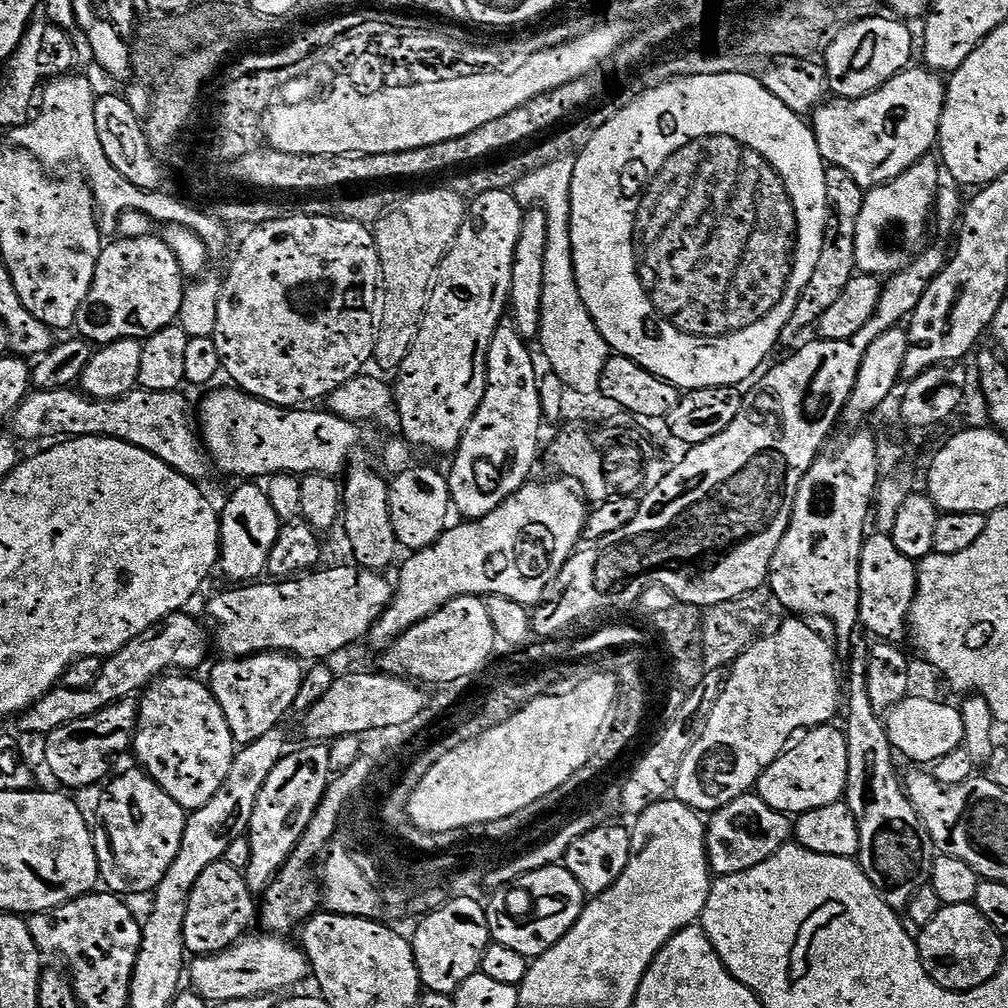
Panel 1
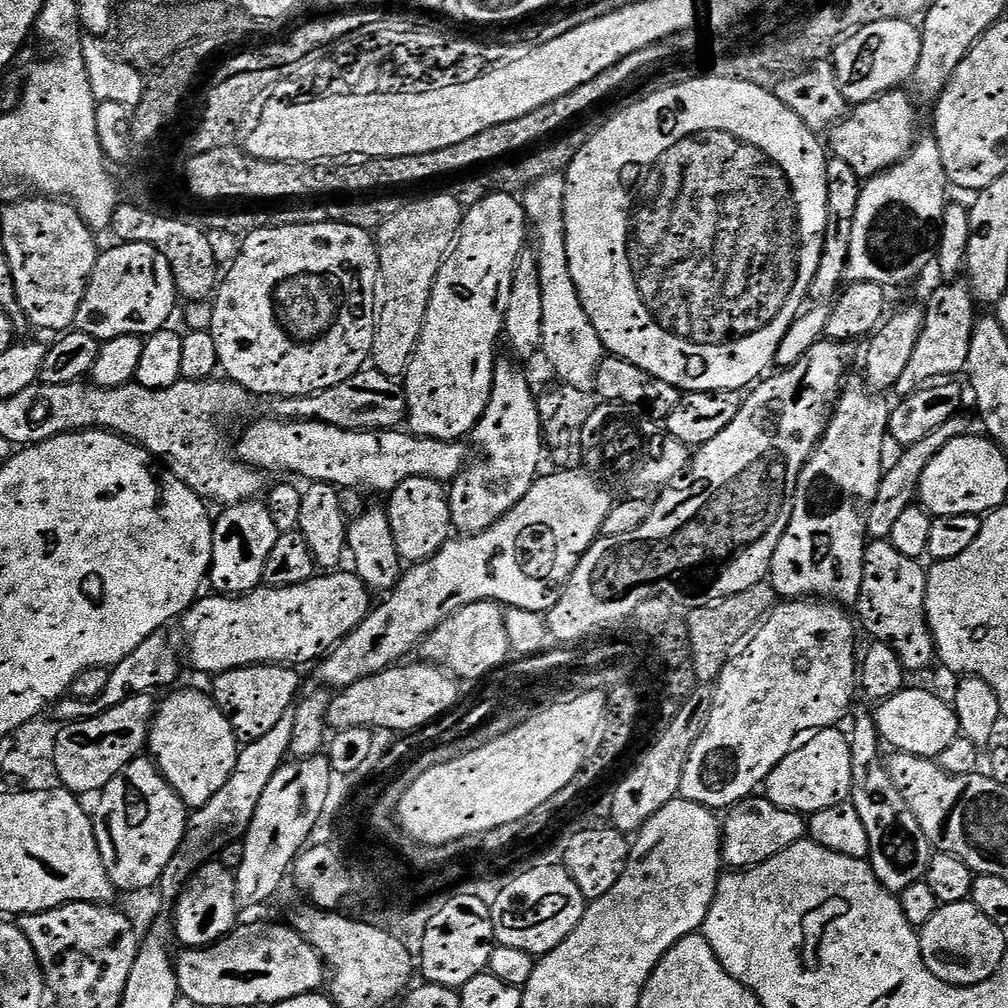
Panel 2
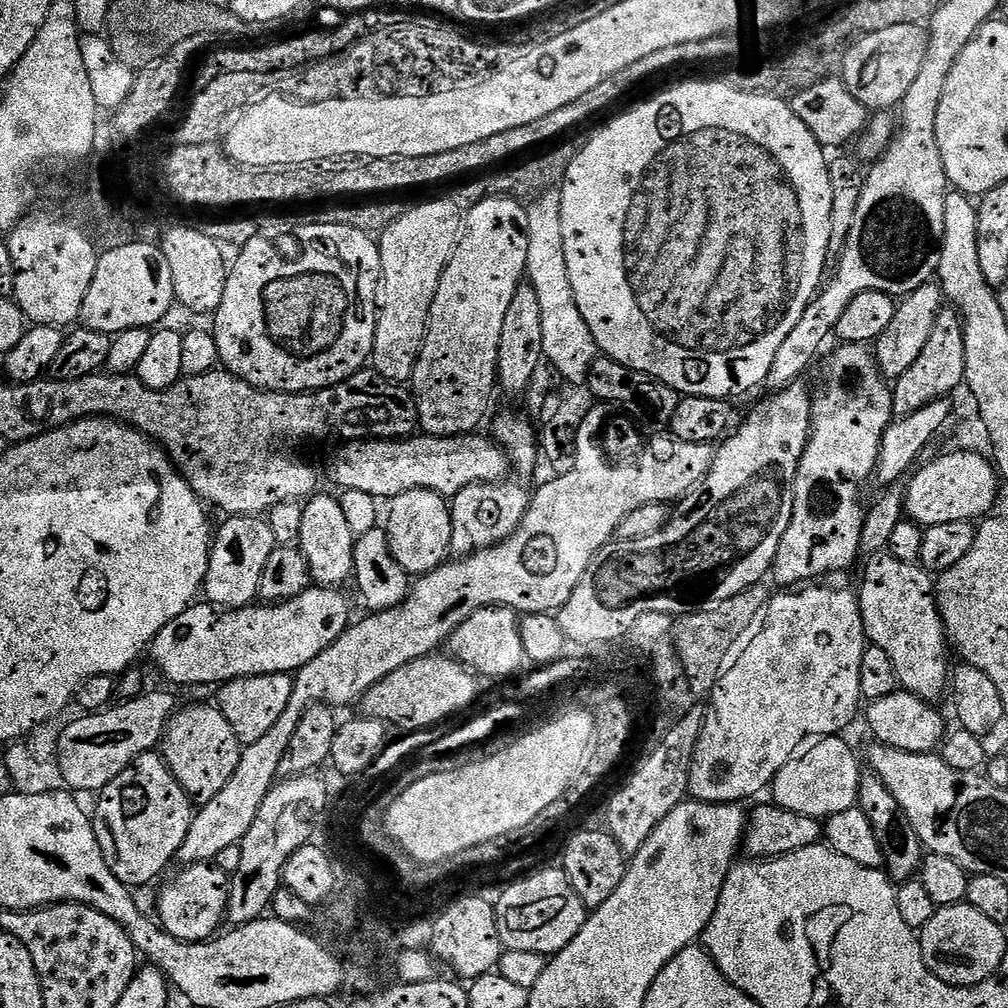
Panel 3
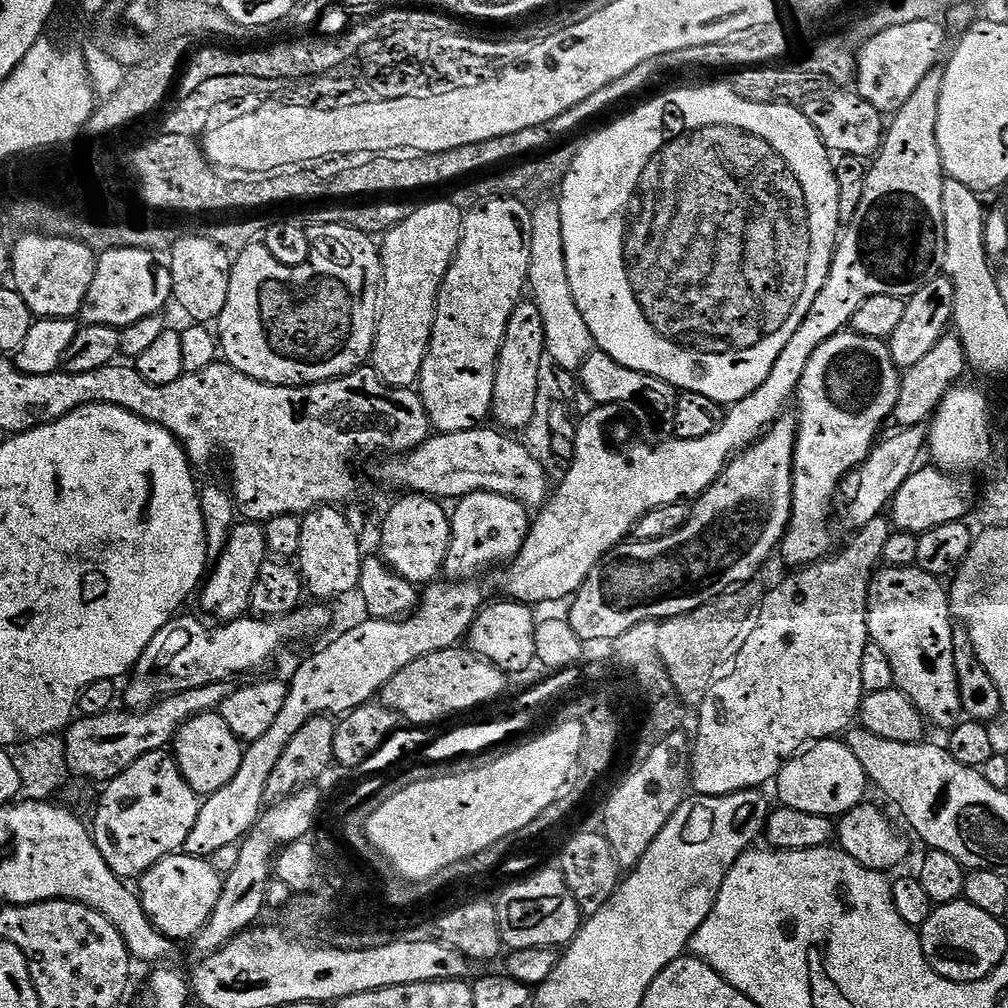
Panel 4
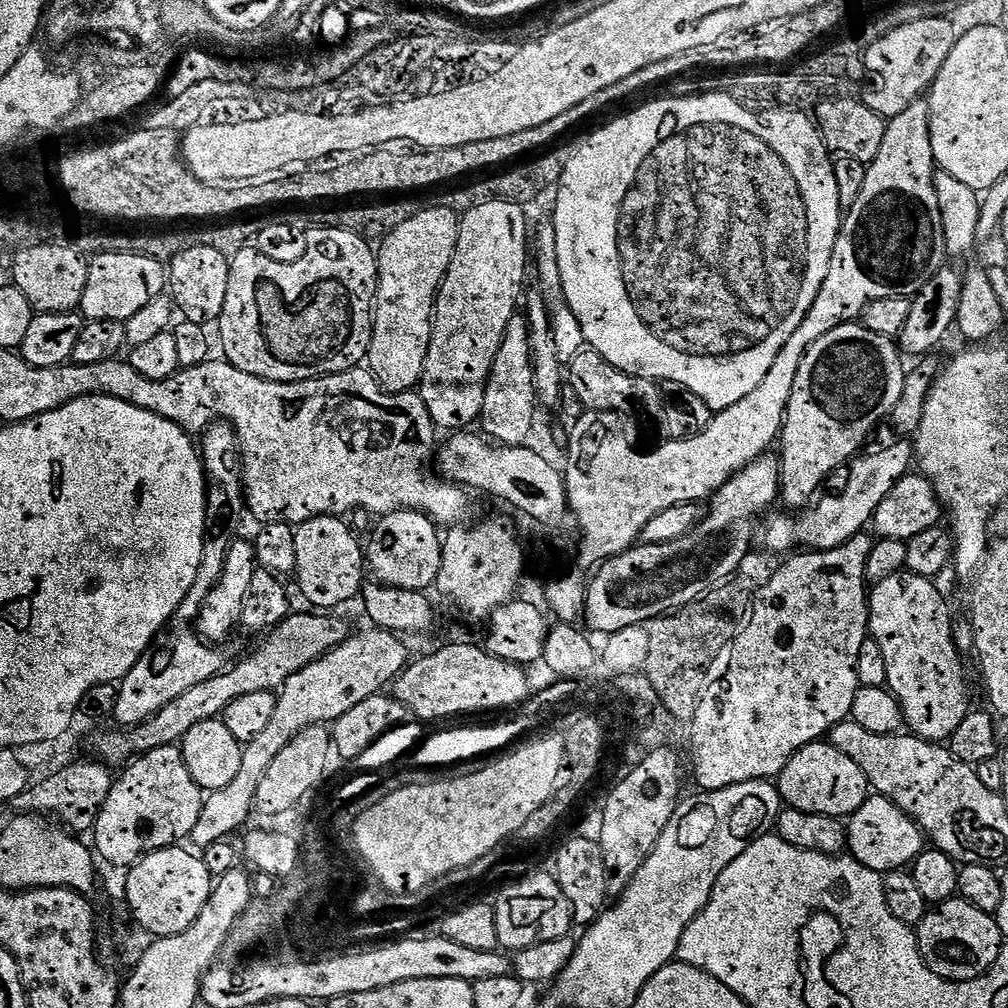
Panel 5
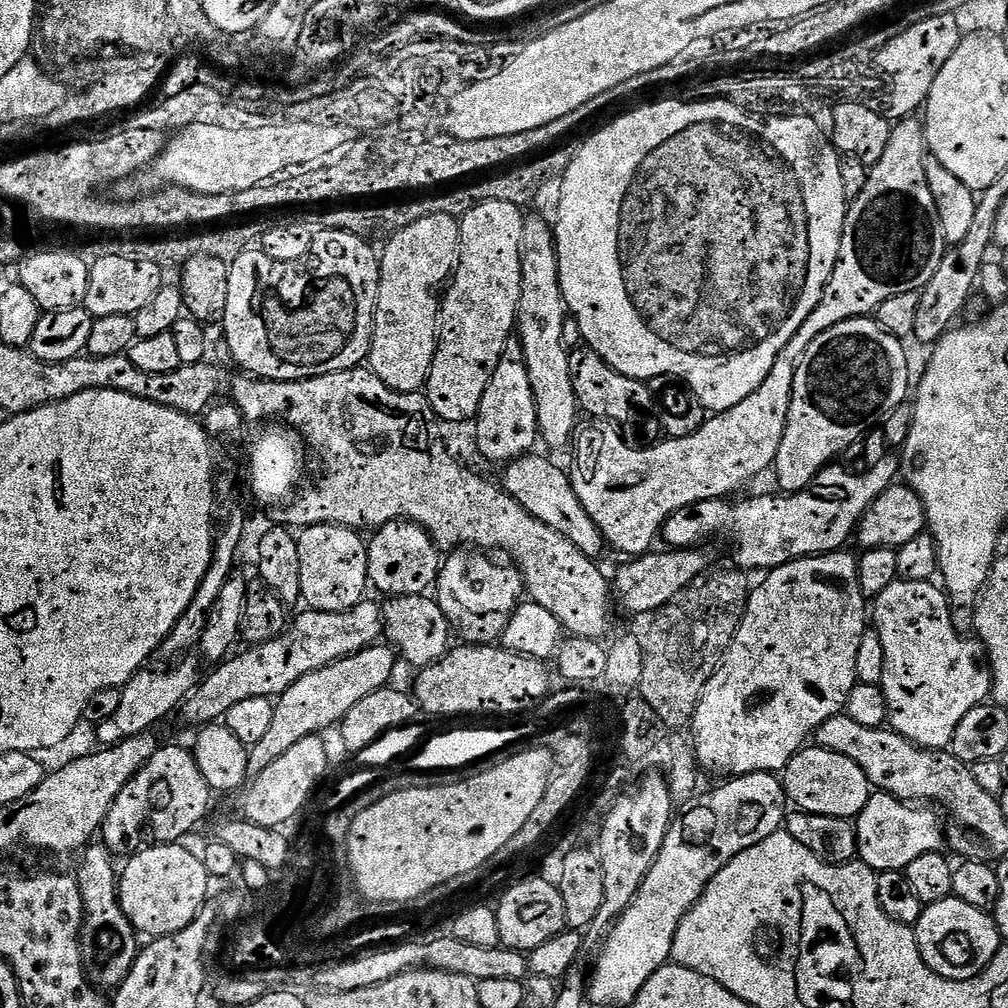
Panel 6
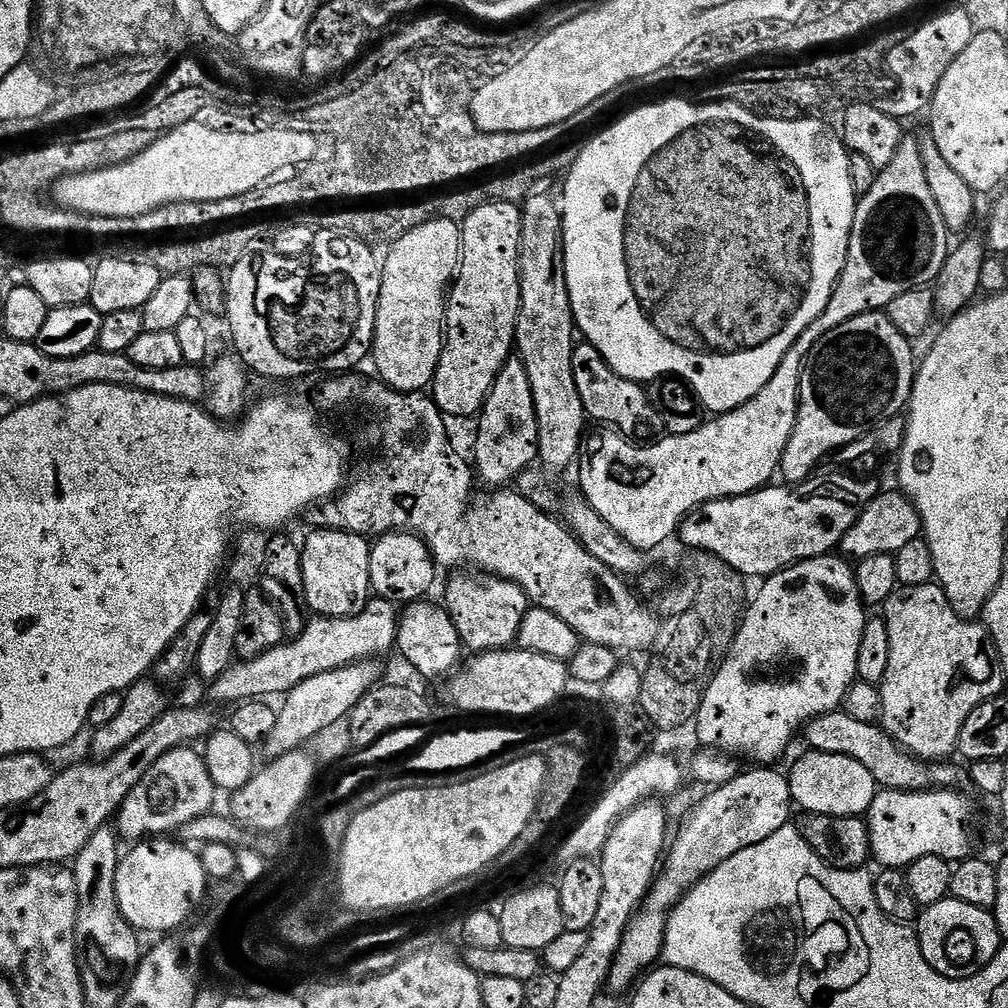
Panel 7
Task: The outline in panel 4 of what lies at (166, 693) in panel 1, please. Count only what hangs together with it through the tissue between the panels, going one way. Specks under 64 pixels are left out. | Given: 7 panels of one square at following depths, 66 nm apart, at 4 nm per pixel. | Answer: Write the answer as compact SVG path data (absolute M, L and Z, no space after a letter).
M219 711L203 712L201 716L190 718L190 722L186 722L178 730L174 741L176 765L182 770L188 785L201 798L210 797L222 790L222 786L226 786L230 778L238 774L244 750L245 745L236 737L234 730L226 726Z

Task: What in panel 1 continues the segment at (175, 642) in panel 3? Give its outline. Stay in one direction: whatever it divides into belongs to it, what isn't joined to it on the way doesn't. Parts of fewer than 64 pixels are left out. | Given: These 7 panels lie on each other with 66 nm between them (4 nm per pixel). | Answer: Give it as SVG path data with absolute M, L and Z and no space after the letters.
M351 566L352 568L328 568L325 572L321 570L313 570L299 578L293 578L291 580L281 580L279 582L248 582L243 586L232 586L229 592L220 592L212 601L208 604L208 612L214 619L220 623L220 648L225 657L239 658L242 656L254 656L258 652L287 652L304 662L324 662L332 656L335 652L340 652L343 648L351 646L355 640L360 640L369 635L372 631L373 624L376 623L381 614L388 609L389 602L392 601L394 595L393 585L388 584L387 575L381 574L376 570L369 570L359 566Z

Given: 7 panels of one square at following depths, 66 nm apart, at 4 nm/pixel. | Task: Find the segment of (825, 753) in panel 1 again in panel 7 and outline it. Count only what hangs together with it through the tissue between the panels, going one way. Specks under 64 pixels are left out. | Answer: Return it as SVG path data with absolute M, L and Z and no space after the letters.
M811 750L787 773L788 788L792 791L795 807L805 808L814 816L863 817L874 802L878 785L876 779L854 758L840 754L822 754Z

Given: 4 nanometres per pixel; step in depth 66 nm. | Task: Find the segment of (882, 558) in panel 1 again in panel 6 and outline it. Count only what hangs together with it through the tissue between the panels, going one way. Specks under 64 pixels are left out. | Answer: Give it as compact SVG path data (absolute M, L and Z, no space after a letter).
M898 578L886 590L874 597L876 604L876 632L882 653L882 675L878 683L888 703L891 731L905 736L919 748L944 750L954 738L954 730L970 710L985 703L992 694L992 665L988 663L988 649L976 638L961 638L954 630L948 597L943 587L929 581Z

